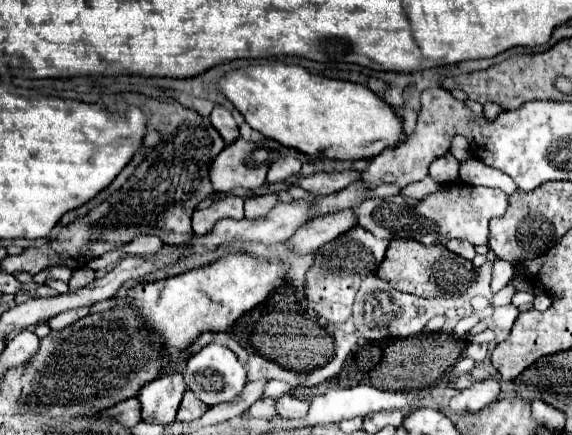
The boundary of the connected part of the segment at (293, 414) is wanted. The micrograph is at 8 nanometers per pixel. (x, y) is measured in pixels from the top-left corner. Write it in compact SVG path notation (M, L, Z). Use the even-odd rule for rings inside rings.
M282 396L278 400L278 414L284 418L301 418L307 415L310 408L308 400L302 400L295 396Z

